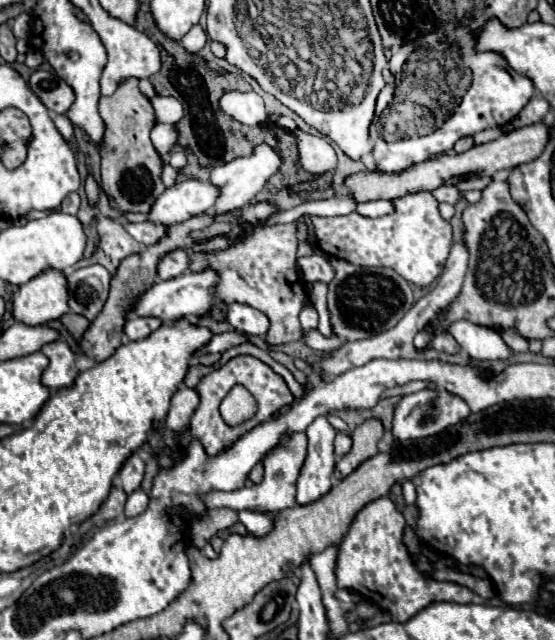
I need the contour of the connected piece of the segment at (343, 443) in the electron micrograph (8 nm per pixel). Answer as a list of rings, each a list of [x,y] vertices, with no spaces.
[[[338,431],[334,445],[336,445],[336,455],[342,457],[344,453],[348,453],[348,449],[350,449],[350,445],[352,445],[352,437],[350,437],[348,433],[344,433],[344,431]]]

